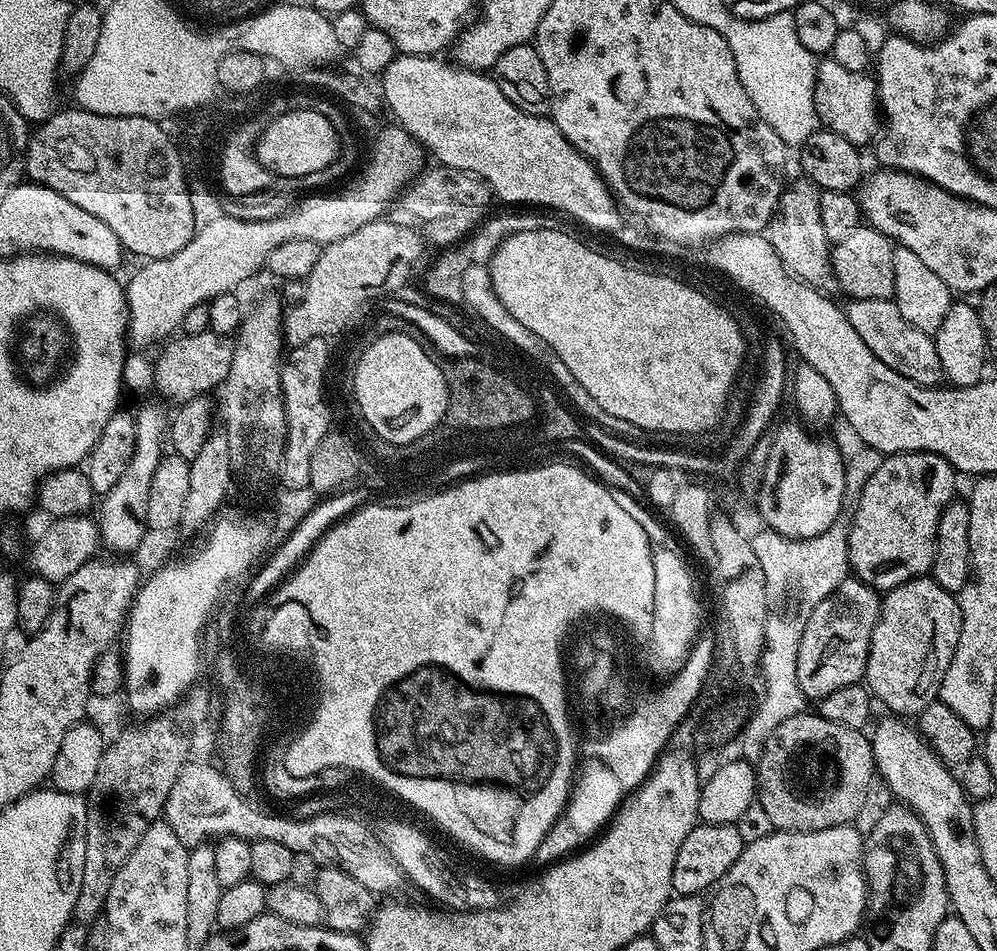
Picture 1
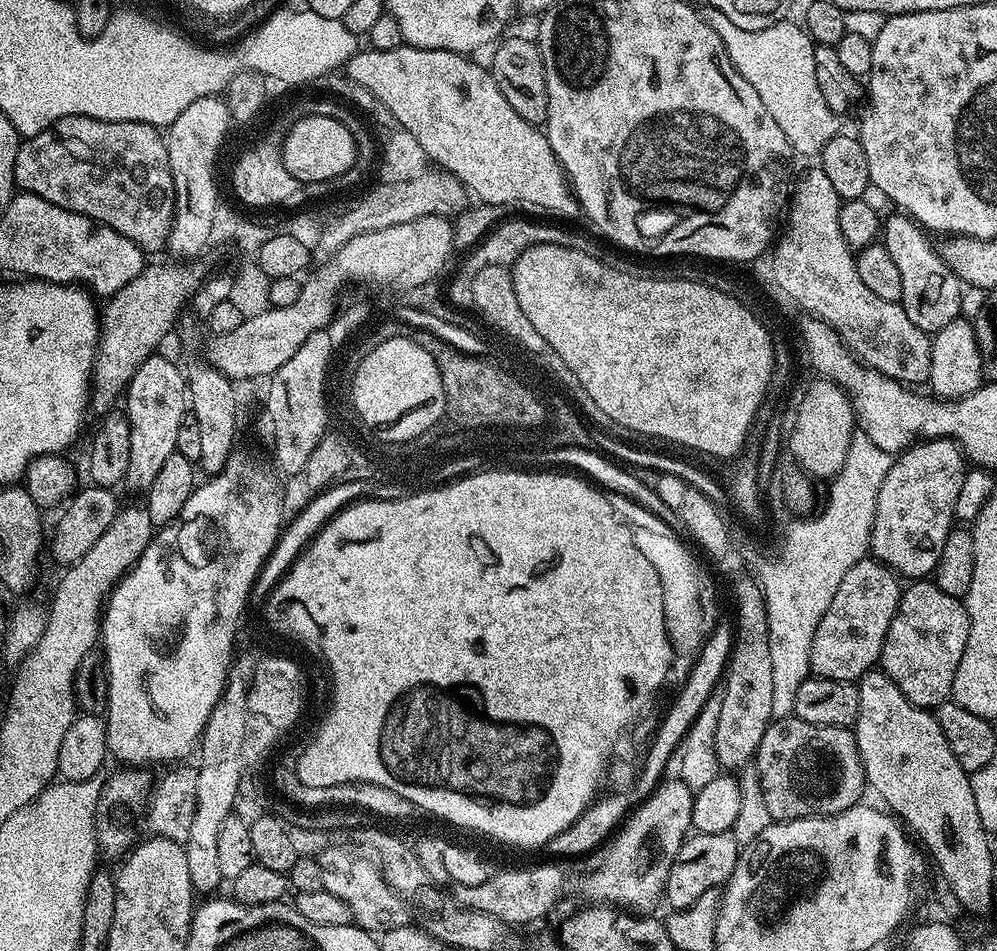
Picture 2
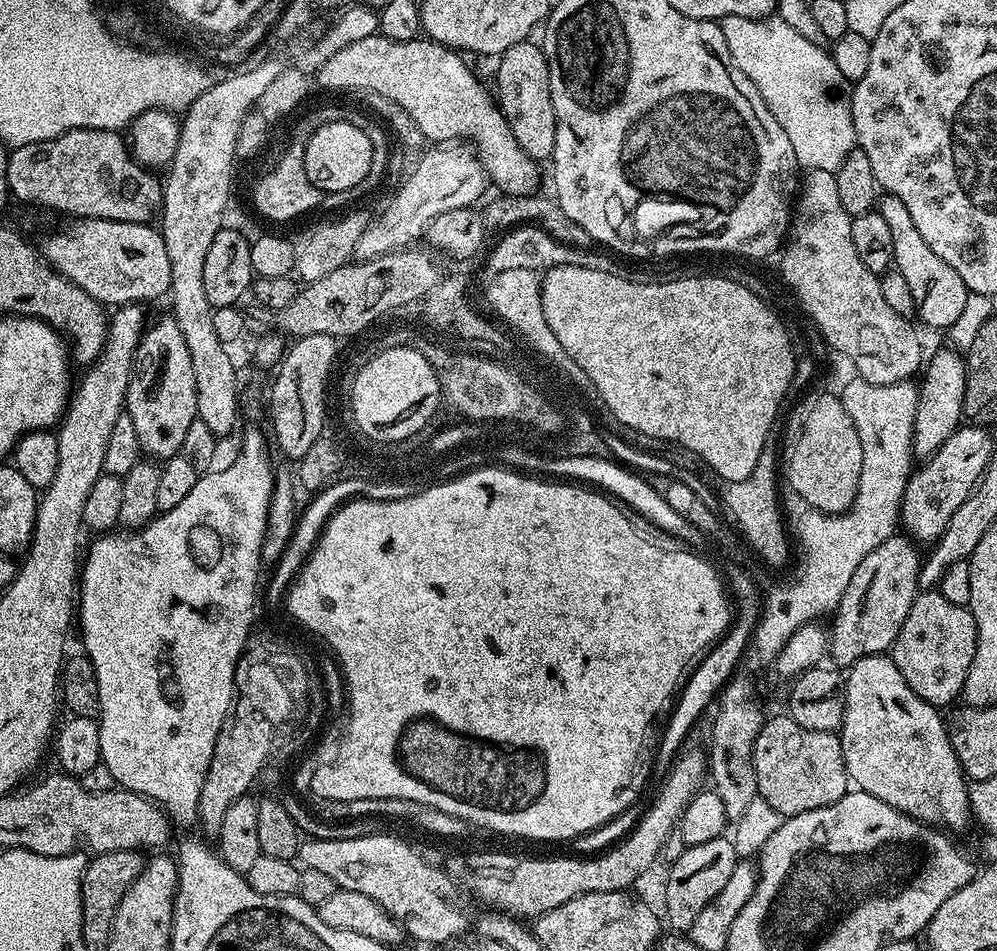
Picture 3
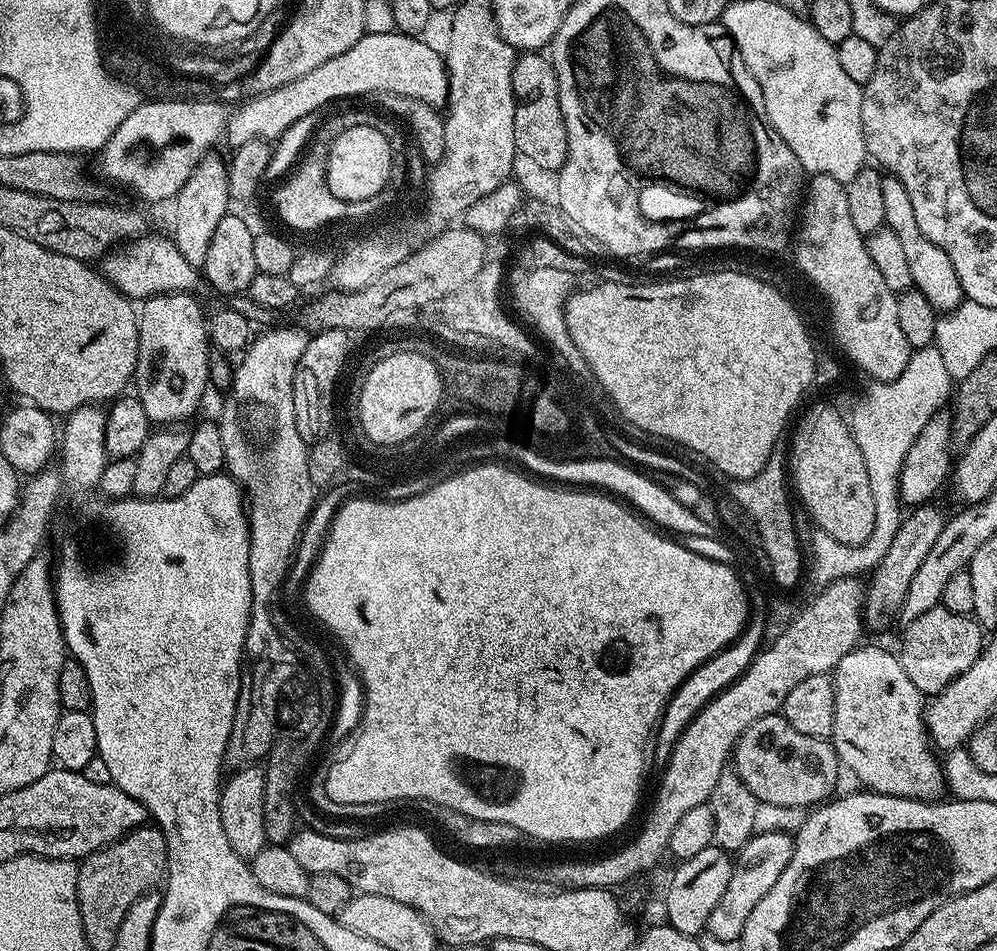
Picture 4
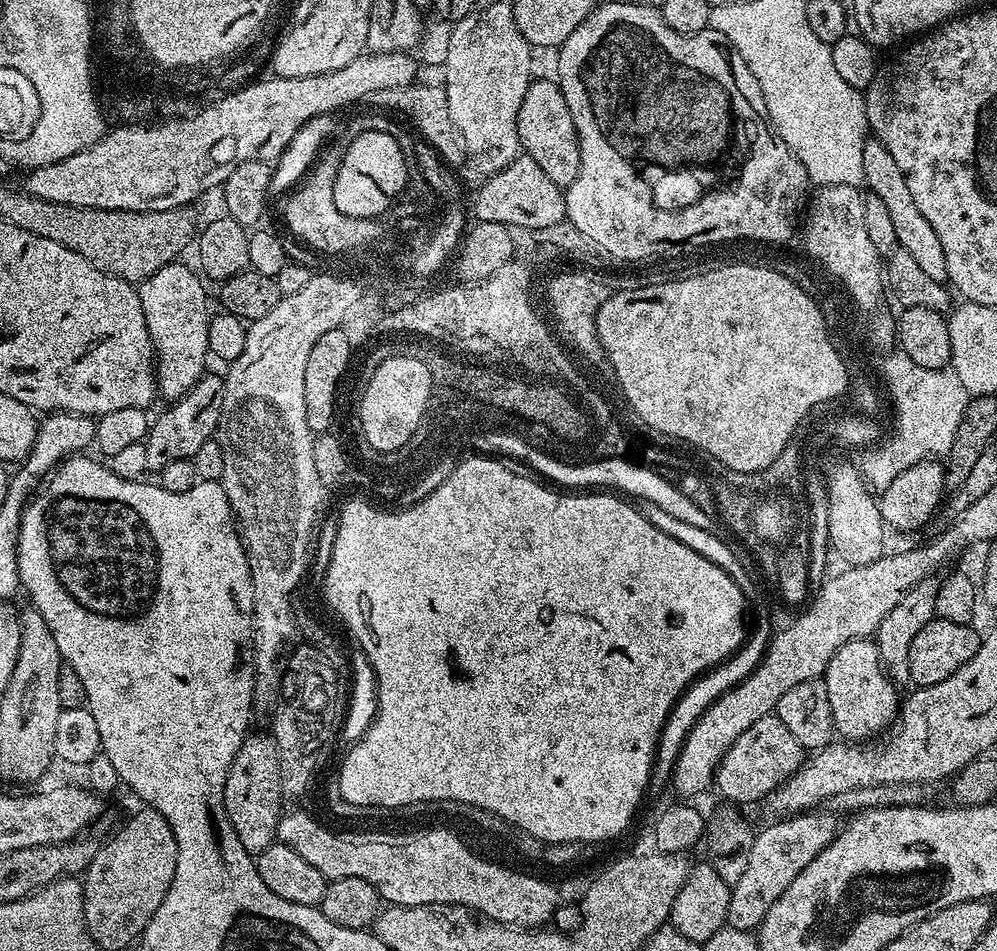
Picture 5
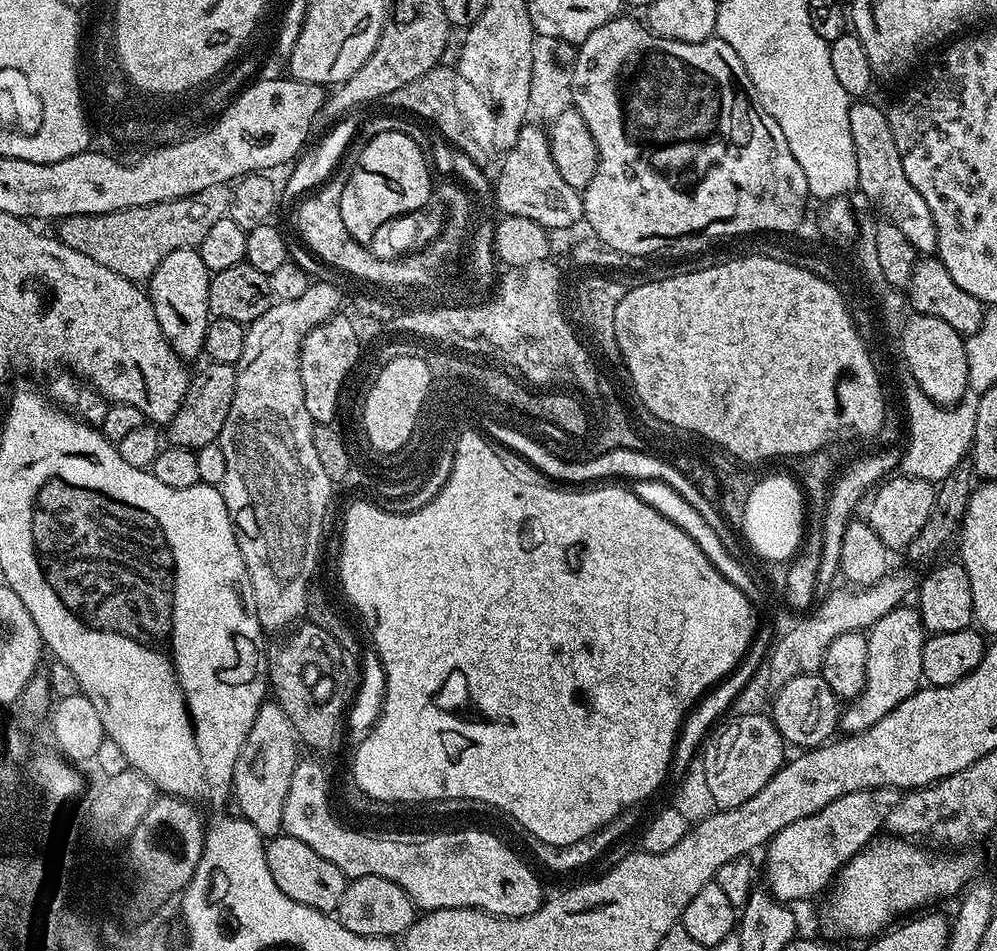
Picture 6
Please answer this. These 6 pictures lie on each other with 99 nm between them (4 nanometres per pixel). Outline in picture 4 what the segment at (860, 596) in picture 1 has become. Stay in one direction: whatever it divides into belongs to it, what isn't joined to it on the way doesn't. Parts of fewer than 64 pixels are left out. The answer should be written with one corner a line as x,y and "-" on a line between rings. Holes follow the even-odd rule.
929,502
911,509
912,512
903,517
900,521
900,529
894,534
890,542
890,550
878,562
878,566
870,573
872,585
869,583
866,588
866,603
864,606
864,622
869,629
884,628
893,619
900,615
900,608
906,598
906,590
910,590
910,581
914,579
914,573
918,566
930,554
934,542
938,542
938,534
942,534
946,512
936,505
936,502

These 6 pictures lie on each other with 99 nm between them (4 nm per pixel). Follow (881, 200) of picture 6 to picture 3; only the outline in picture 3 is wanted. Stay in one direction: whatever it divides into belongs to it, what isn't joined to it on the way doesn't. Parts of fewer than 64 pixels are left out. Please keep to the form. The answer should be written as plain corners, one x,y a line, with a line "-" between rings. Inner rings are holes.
885,195
882,211
890,229
890,239
894,242
894,268
902,274
902,278
906,278
907,284
910,285
910,294
916,296
914,306
918,320
928,328
948,330
955,319
961,317
963,303
969,294
968,289
964,287
964,279
954,270
954,266
950,266
947,260
938,258
938,254
934,254
934,250
926,246
922,234
916,232
914,222
908,217
902,198

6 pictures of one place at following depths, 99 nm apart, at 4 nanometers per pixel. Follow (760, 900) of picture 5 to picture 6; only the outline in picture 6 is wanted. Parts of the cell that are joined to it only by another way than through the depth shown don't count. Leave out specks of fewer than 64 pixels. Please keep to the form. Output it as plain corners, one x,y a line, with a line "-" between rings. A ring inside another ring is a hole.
867,788
854,794
846,794
830,806
802,818
786,830
782,830
774,839
768,841
762,876
768,879
767,891
781,902
808,900
824,886
833,881
836,873
854,854
861,852
872,843
876,831
884,828
884,819
896,805
897,793
890,788

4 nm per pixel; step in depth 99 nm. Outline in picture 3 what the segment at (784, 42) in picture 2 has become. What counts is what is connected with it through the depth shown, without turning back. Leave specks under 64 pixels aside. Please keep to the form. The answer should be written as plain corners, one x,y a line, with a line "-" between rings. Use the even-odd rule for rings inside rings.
725,16
719,21
722,34
726,34
726,46
730,46
730,54
734,62
758,86
758,94
766,102
770,114
778,118
778,126
786,130
786,138
790,138
790,146
794,146
796,163
801,169
826,170
837,172
849,152
857,147
856,131
852,121
852,106
847,95
839,96
832,92
842,84
838,74
838,66
834,66
831,55
825,49
814,46
810,38
802,38
794,26
786,26
779,18
751,20
737,16

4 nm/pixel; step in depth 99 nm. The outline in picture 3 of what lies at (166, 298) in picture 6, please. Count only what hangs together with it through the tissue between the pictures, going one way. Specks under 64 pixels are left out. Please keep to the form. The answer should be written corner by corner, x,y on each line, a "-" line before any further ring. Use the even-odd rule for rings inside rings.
165,314
156,325
145,327
144,338
136,349
132,380
128,383
126,397
126,415
134,421
134,430
138,434
141,453
156,462
169,460
183,449
186,442
186,430
190,422
198,419
196,407
198,394
194,384
194,362
190,360
190,350
186,348
186,338
178,328
178,322

